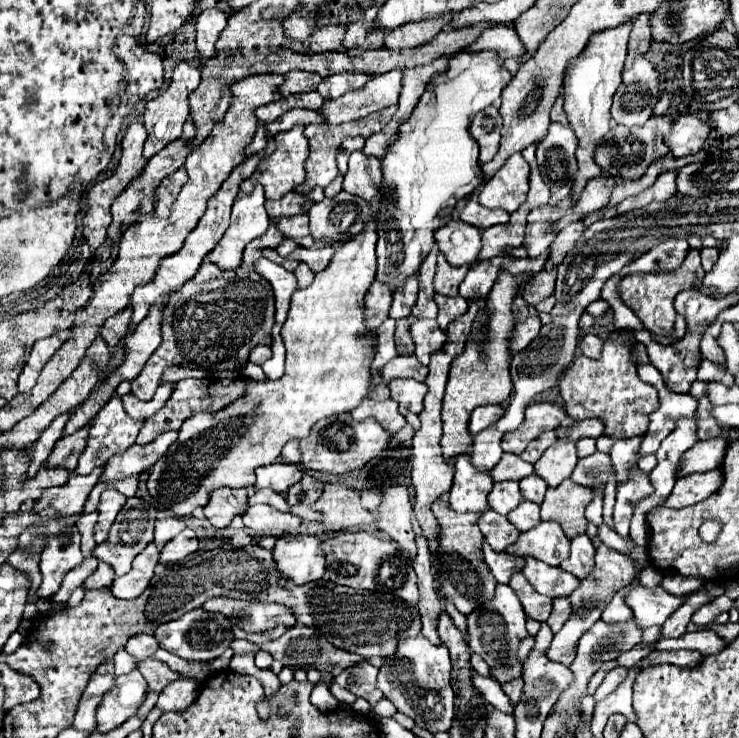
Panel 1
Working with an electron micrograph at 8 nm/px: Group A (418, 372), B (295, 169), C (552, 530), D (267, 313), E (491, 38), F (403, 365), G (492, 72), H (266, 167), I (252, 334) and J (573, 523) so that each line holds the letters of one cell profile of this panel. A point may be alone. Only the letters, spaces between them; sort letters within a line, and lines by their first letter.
A F
B H
C
D I
E
G
J

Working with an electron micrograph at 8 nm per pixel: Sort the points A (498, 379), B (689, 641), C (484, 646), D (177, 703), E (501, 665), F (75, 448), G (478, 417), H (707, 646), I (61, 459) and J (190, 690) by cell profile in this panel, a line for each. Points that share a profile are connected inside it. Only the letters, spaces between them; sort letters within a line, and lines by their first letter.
A
B H
C E
D J
F I
G

